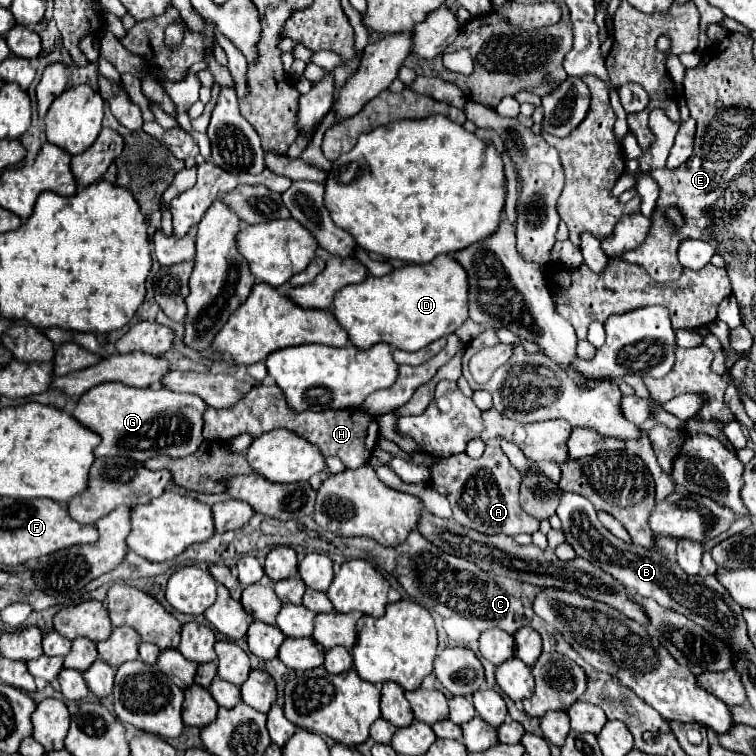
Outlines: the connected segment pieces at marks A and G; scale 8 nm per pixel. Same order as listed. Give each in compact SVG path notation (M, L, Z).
M488 444L480 458L468 458L466 454L454 454L450 458L438 458L430 466L430 486L444 494L454 510L454 520L462 526L474 528L484 534L534 534L538 520L526 514L518 502L520 472L508 462L502 448Z
M106 382L82 394L76 402L72 418L100 436L96 458L126 456L144 462L154 456L184 458L202 444L202 410L208 406L194 394L178 394L166 388L130 388L120 382Z

